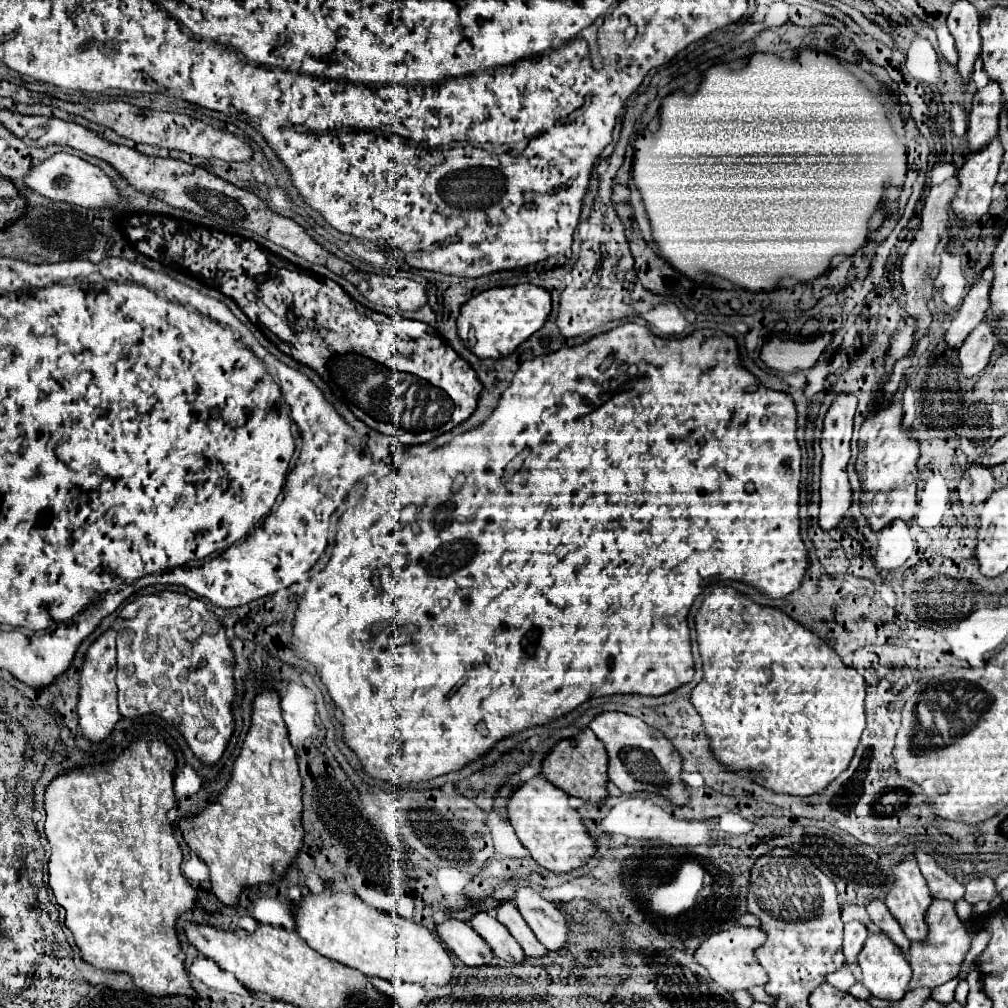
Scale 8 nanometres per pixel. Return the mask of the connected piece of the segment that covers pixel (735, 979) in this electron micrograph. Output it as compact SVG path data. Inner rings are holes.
M732 927L730 931L716 933L708 937L702 947L696 951L696 959L702 967L708 969L710 977L724 989L728 991L738 991L738 989L750 989L754 985L766 985L768 977L766 971L760 967L754 951L756 947L764 945L764 931L762 929L752 929L752 927Z

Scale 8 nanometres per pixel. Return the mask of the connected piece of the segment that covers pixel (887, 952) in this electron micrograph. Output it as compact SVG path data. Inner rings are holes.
M870 935L858 955L858 965L862 969L862 983L864 987L880 999L890 999L890 1001L900 1001L908 991L908 983L912 979L912 967L906 961L906 957L902 955L902 951L884 935Z

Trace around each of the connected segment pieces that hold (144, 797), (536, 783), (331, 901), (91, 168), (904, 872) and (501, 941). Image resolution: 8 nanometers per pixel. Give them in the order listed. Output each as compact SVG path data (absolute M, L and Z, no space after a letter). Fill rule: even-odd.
M150 735L150 737L140 737L132 743L130 749L126 749L124 753L118 755L116 761L112 761L110 765L102 765L102 767L90 767L90 769L74 769L68 771L66 775L58 775L46 789L46 837L48 837L48 845L50 845L50 863L48 863L48 871L50 871L50 889L56 897L56 903L64 907L66 911L66 927L72 931L74 943L80 949L80 957L82 961L90 963L96 969L108 969L108 971L118 971L118 973L128 973L134 981L134 985L154 997L172 997L172 995L182 995L188 999L196 999L196 991L190 985L188 973L184 969L184 961L180 957L180 941L178 941L178 933L176 933L176 921L182 913L190 911L196 901L198 901L198 893L196 889L186 881L186 877L182 875L180 863L182 863L182 849L178 845L178 841L174 839L174 831L168 819L168 811L174 807L176 797L174 797L174 769L176 769L176 759L174 753L168 749L168 745L158 737L158 735ZM148 927L162 927L162 935L148 935Z
M542 775L530 779L518 791L514 791L514 795L508 799L508 817L532 859L556 875L570 873L596 855L598 843L590 837L578 811L568 805L568 795Z
M326 887L324 893L320 895L310 893L302 897L296 913L296 931L320 955L338 961L346 967L358 969L366 977L388 979L392 983L420 983L420 985L446 985L452 979L454 963L450 959L450 953L426 927L384 911L376 911L368 907L360 897L342 893L338 889Z
M54 153L50 159L36 165L34 169L30 169L24 177L24 183L32 191L36 191L52 201L66 201L66 203L80 205L86 209L102 209L102 207L116 205L120 201L118 189L104 175L104 171L100 167L96 167L80 157L74 157L70 153Z
M906 855L906 859L894 867L894 877L896 883L884 903L898 919L904 935L910 941L926 941L926 911L932 903L932 895L928 891L926 879L918 869L916 857Z
M476 913L472 919L474 931L492 947L494 955L508 963L522 963L528 957L524 955L518 941L508 933L508 929L488 913Z

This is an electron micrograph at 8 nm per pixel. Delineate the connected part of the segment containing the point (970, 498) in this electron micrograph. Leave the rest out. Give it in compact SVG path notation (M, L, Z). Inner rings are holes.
M970 465L964 473L964 477L960 479L958 485L958 493L960 493L960 501L966 505L980 505L984 503L992 491L996 487L996 481L992 477L990 467L982 467L982 465Z

